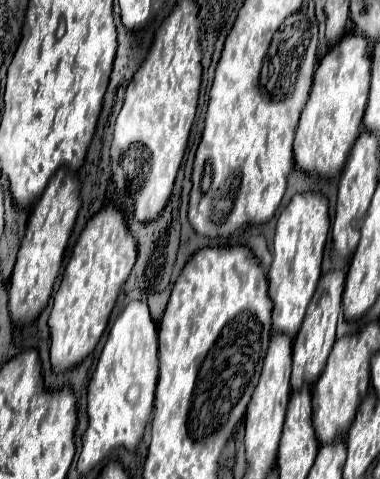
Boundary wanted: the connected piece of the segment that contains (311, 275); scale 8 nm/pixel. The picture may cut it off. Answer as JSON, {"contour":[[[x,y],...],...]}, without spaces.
{"contour":[[[299,193],[283,209],[277,221],[273,263],[267,273],[269,279],[269,297],[273,299],[273,331],[295,337],[305,309],[317,289],[321,277],[323,249],[329,235],[329,205],[327,199],[319,193]]]}

